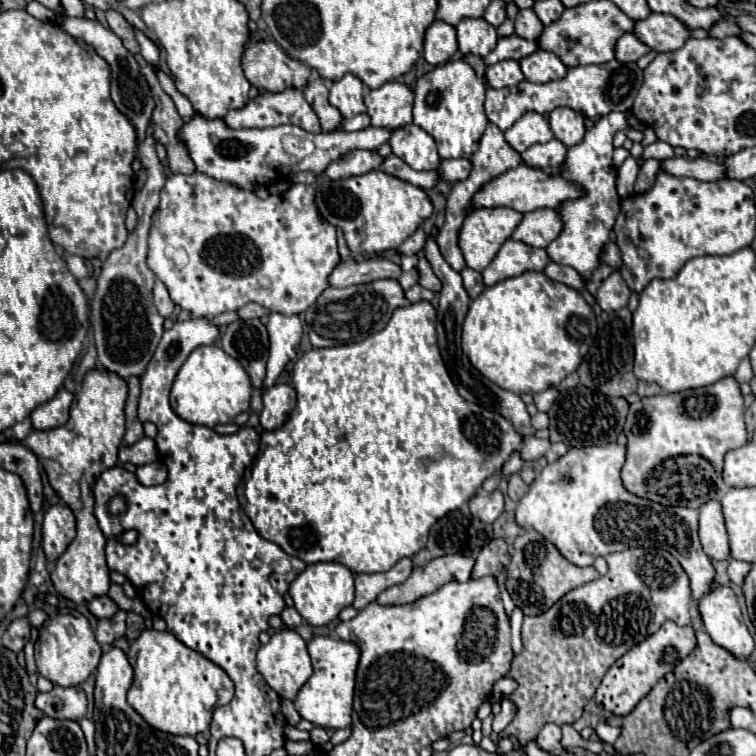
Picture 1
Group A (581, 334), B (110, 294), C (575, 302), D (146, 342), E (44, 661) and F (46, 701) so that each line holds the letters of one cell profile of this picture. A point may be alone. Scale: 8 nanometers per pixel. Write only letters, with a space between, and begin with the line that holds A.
A C
B D
E
F

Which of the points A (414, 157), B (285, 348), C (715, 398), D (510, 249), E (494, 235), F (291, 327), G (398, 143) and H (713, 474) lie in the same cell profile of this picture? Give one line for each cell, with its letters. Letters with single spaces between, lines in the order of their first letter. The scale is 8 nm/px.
A G
B F
C H
D
E

